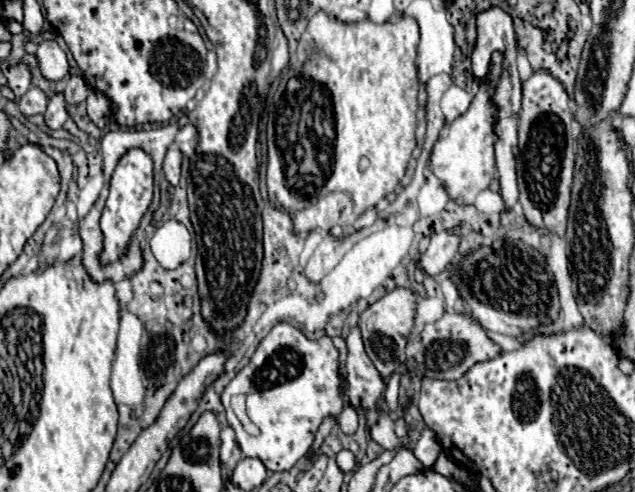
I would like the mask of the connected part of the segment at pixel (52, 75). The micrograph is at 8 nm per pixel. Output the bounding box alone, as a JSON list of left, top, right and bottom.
[36,40,70,82]

